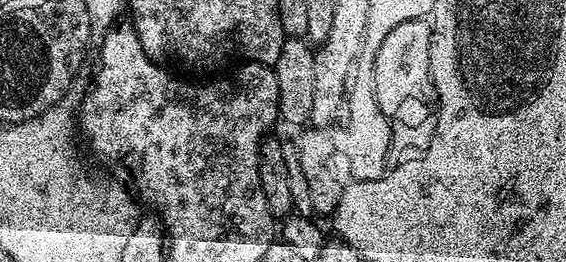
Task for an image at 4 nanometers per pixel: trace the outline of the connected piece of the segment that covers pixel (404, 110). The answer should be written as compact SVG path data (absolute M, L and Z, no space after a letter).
M409 17L403 21L395 21L383 37L379 37L379 45L375 45L375 53L371 53L371 94L377 99L379 117L387 121L387 133L392 139L399 137L423 137L429 139L438 134L442 122L442 107L439 100L438 81L429 67L409 67Z

